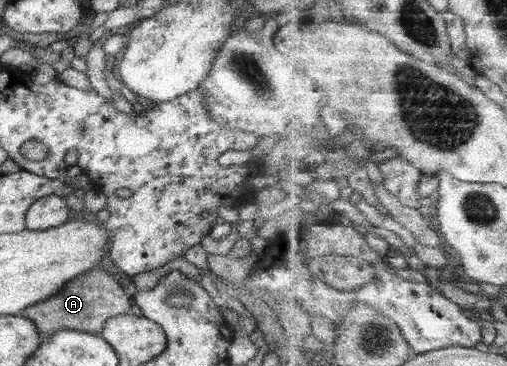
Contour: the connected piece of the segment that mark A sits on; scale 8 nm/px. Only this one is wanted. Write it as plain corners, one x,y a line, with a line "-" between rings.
94,265
66,281
51,297
27,306
19,315
28,318
43,339
60,330
100,335
107,318
131,313
130,309
130,302
118,281
107,271

